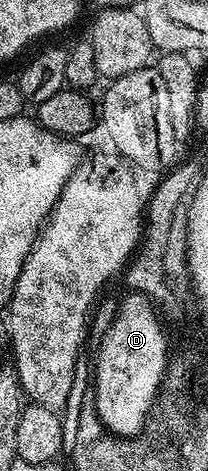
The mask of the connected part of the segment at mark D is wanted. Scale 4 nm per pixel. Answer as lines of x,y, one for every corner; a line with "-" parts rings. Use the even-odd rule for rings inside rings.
129,293
128,298
115,311
113,324
103,331
103,338
96,362
96,388
92,396
97,404
97,414
107,430
117,437
135,437
144,429
144,422
151,415
158,388
170,359
170,342
159,314
145,295

